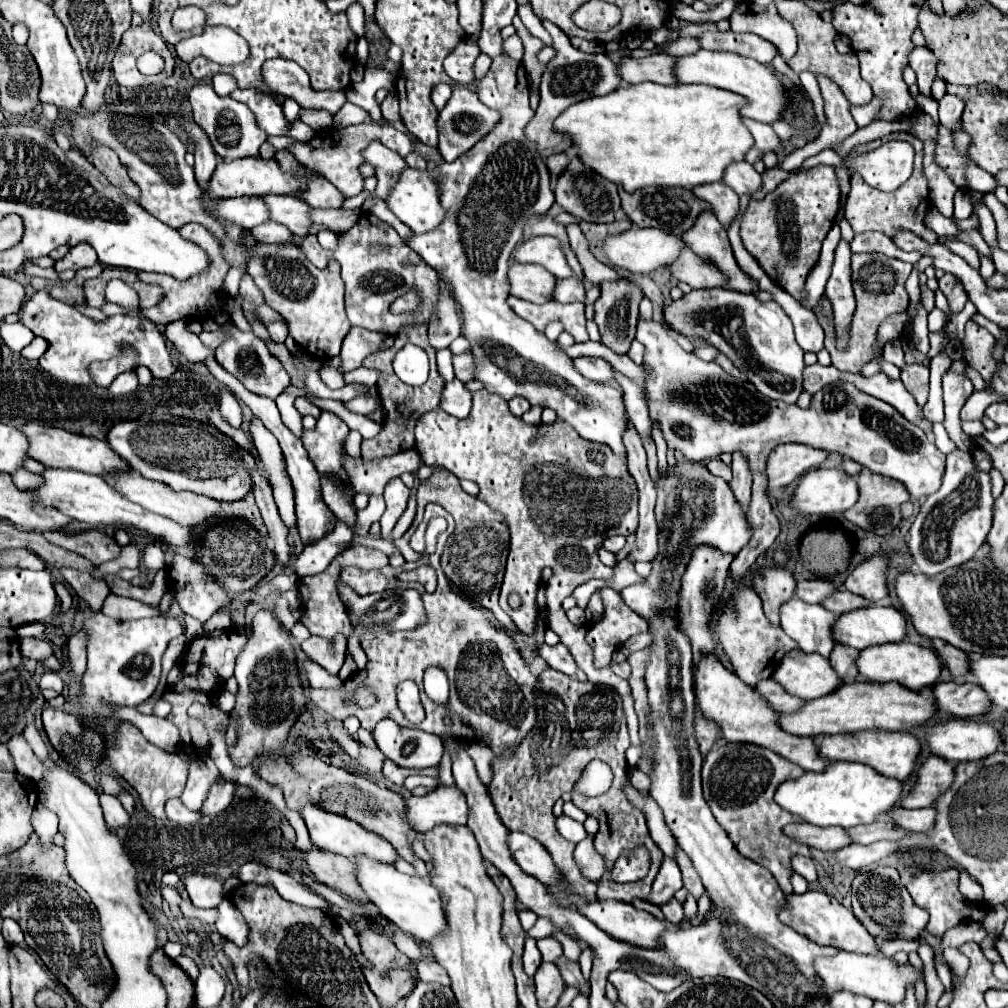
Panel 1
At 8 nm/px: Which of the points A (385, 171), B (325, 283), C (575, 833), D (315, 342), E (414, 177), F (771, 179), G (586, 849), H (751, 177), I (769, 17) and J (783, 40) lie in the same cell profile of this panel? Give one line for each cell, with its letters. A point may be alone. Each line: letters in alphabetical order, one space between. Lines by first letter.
A
B D
C
E
F
G
H
I J

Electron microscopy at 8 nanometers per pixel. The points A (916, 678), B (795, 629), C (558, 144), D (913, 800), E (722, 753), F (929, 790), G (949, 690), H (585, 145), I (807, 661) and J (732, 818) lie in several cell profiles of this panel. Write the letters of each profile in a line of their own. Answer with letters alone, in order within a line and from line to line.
A
B
C
D F
E J
G
H
I

